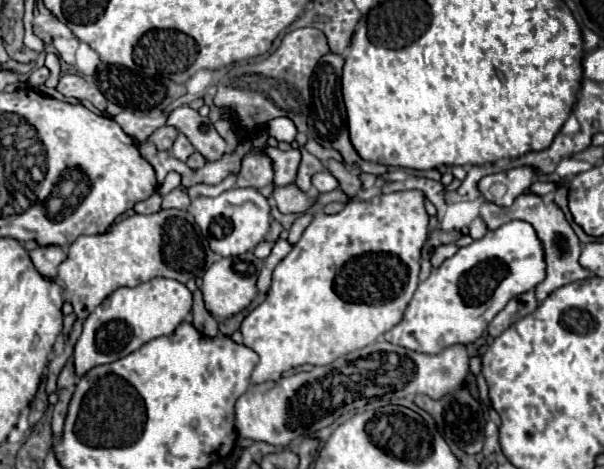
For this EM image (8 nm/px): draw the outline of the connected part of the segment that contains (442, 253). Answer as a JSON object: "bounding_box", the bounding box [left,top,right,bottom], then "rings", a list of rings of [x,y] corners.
{"bounding_box":[430,243,458,267],"rings":[[[450,243],[450,245],[440,245],[440,247],[436,247],[434,249],[434,253],[432,253],[432,259],[430,259],[430,263],[432,263],[432,267],[438,267],[444,259],[448,259],[448,257],[452,257],[454,253],[458,251],[458,247],[454,245],[454,243]]]}

